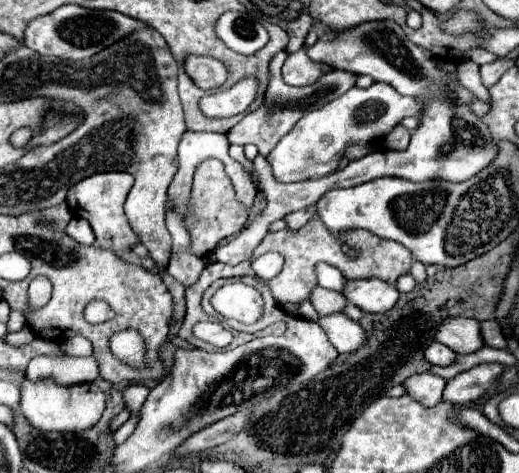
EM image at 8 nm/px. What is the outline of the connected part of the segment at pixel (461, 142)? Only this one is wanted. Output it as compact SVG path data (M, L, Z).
M374 20L374 22L362 22L348 30L324 30L324 34L318 38L318 42L314 46L307 47L307 54L314 62L326 64L330 68L346 70L352 74L368 74L378 82L388 82L400 94L412 94L416 98L426 98L422 124L418 130L412 132L412 140L406 150L394 152L394 154L374 152L360 160L350 162L344 170L338 170L330 176L316 178L316 180L302 180L302 182L292 182L292 184L276 182L268 160L262 156L256 156L254 174L258 180L258 188L266 196L268 206L232 242L218 246L214 250L216 258L224 264L240 264L240 262L248 260L254 252L254 244L260 244L260 236L264 236L268 232L270 222L284 218L288 212L304 210L306 206L314 206L318 202L318 198L330 188L358 186L358 184L370 182L380 176L398 176L398 178L406 178L412 182L424 182L424 180L464 182L464 180L476 176L486 166L490 166L494 162L494 158L498 156L498 146L492 140L488 126L478 116L474 116L468 110L468 106L462 106L462 108L454 106L446 98L444 92L450 84L452 74L438 70L436 64L432 62L430 52L414 46L396 22Z

